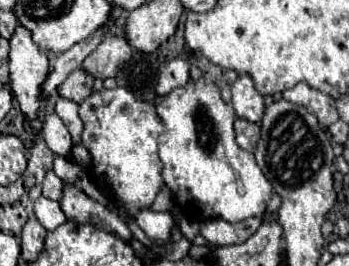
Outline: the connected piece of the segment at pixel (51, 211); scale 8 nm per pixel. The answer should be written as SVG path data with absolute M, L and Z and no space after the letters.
M39 197L35 201L35 217L39 219L39 223L47 231L53 231L55 227L59 227L59 225L63 225L67 221L67 217L61 211L59 201L51 201L47 197Z

